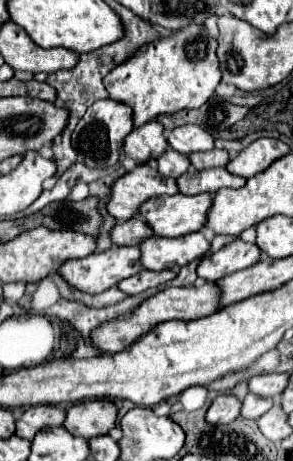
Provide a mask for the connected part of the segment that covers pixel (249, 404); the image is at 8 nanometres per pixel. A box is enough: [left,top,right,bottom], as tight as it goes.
[241,393,273,419]

